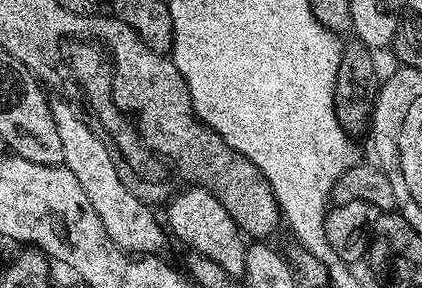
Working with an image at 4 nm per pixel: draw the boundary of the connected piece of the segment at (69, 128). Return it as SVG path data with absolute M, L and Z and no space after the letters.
M55 98L50 101L53 122L57 122L57 135L61 137L61 150L63 151L63 164L81 182L81 190L93 202L93 210L101 218L101 224L113 238L113 242L120 250L128 254L151 254L155 247L163 240L165 228L162 223L155 221L155 216L150 212L144 201L138 200L121 182L117 174L117 166L113 166L113 158L109 158L109 150L93 130L83 120L82 115L73 107L66 98Z

